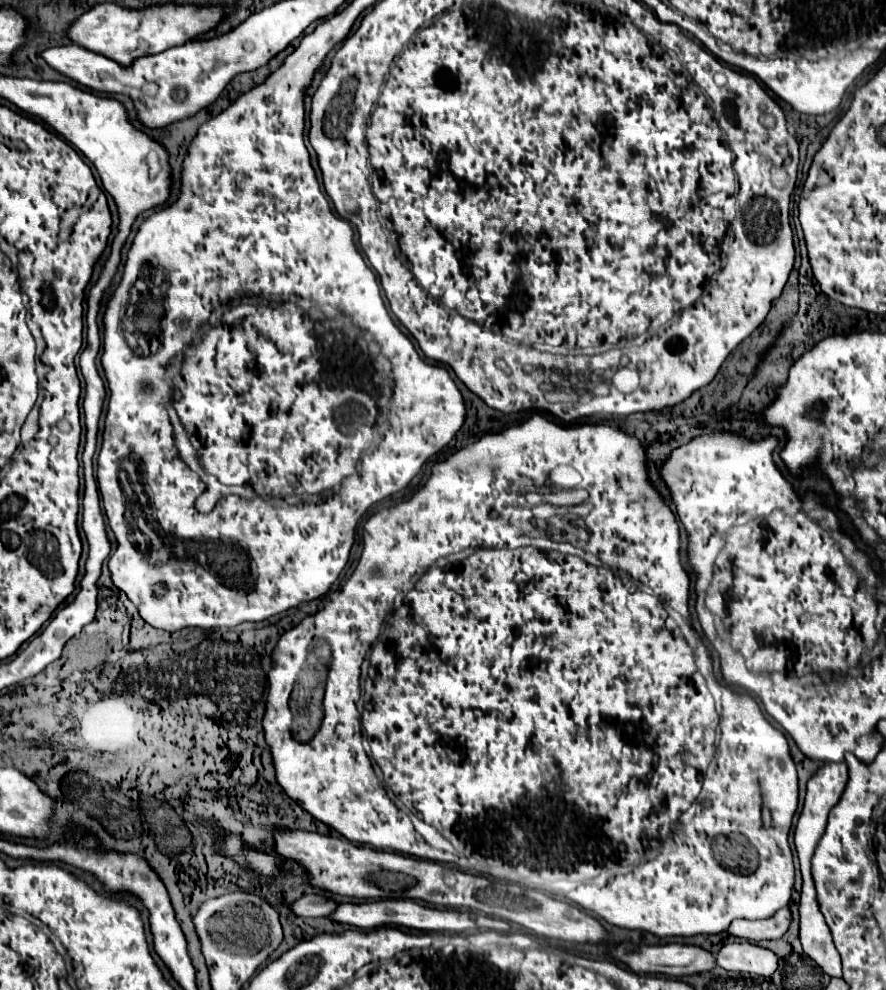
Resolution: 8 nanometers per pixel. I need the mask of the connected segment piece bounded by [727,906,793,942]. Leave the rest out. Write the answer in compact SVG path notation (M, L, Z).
M785 906L785 910L779 910L773 914L773 918L765 920L733 920L729 926L729 934L737 938L745 938L751 942L761 942L761 940L775 940L781 938L791 924L791 906Z

